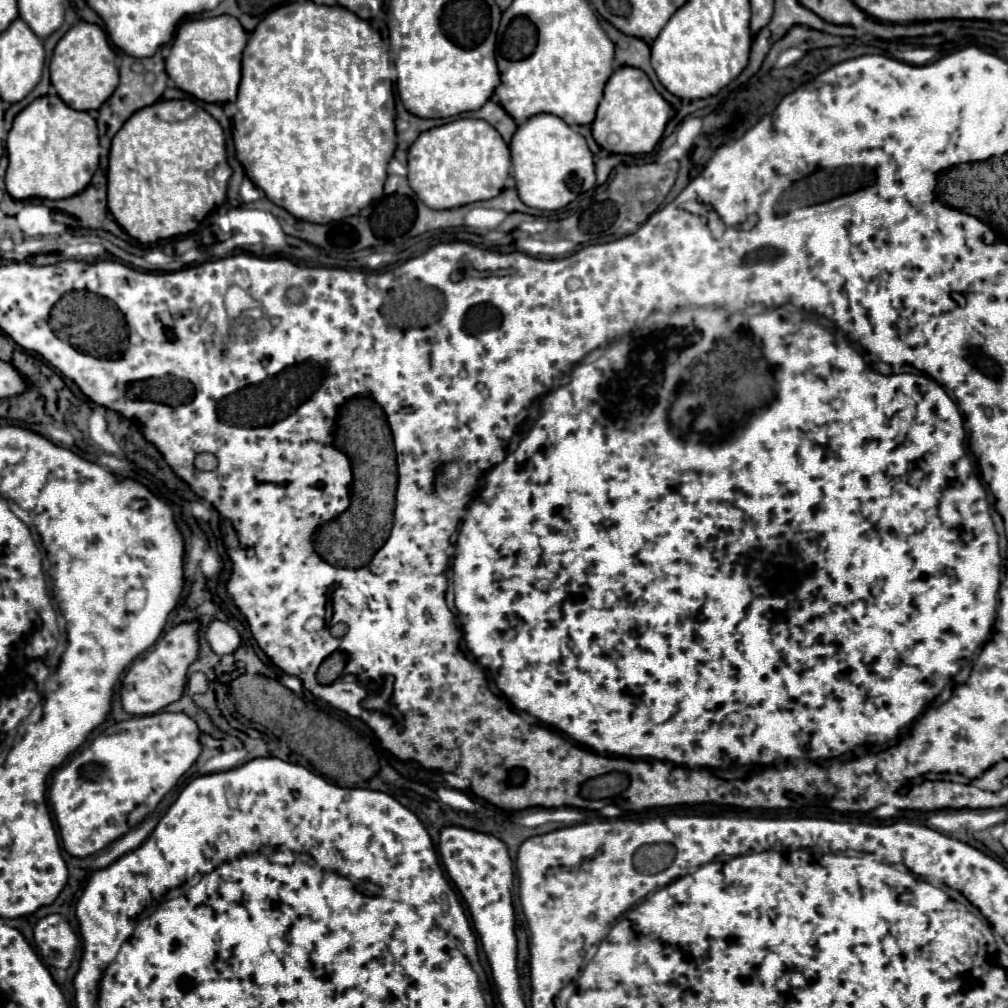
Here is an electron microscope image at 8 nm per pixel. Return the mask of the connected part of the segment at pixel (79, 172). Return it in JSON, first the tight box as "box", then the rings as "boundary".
{"box":[5,94,100,198],"boundary":[[[56,94],[40,96],[16,114],[7,134],[6,149],[5,191],[12,198],[68,198],[82,192],[98,168],[100,144],[96,120],[88,112],[66,106]]]}

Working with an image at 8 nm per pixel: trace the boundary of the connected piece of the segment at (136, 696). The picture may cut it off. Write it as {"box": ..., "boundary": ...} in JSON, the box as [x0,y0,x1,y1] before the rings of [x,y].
{"box":[120,620,200,716],"boundary":[[[198,620],[180,622],[178,626],[168,630],[168,636],[160,638],[160,644],[156,644],[150,650],[150,654],[134,660],[134,664],[130,666],[126,678],[122,680],[122,688],[120,688],[122,706],[126,712],[138,714],[138,716],[156,714],[162,708],[166,708],[168,704],[178,702],[184,696],[186,684],[188,684],[188,666],[194,664],[200,656],[198,632],[200,632]]]}

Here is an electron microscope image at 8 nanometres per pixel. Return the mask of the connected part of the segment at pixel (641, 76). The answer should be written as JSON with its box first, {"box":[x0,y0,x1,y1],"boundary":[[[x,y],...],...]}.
{"box":[592,66,670,154],"boundary":[[[634,66],[614,70],[604,88],[604,98],[592,122],[592,136],[608,152],[614,154],[646,154],[652,152],[666,128],[670,104],[654,90],[650,78]]]}

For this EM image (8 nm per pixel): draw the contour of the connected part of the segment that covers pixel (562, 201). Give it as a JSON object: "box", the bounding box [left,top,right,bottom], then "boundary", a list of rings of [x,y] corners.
{"box":[510,114,596,210],"boundary":[[[536,114],[520,124],[512,136],[510,152],[516,188],[526,206],[538,210],[560,210],[580,192],[590,190],[596,182],[594,158],[584,136],[574,132],[554,114]]]}

